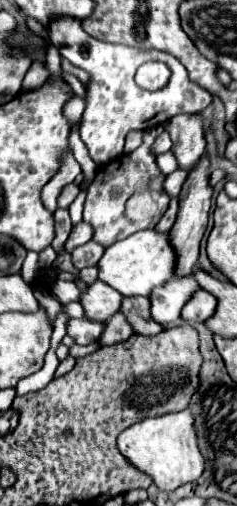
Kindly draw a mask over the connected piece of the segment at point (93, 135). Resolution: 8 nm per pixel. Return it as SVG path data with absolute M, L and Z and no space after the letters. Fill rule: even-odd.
M63 16L51 20L49 40L61 52L61 56L65 56L73 66L79 65L81 70L89 74L89 82L85 84L85 112L81 120L81 140L85 142L89 156L97 166L103 166L123 154L125 136L131 130L147 130L147 126L153 126L155 118L159 120L159 116L161 124L165 124L167 120L179 114L199 114L213 100L213 96L205 88L189 80L187 70L175 56L167 52L145 52L139 48L127 48L95 40L83 31L81 20L77 18ZM149 60L163 62L171 68L167 88L147 92L135 84L133 76L137 68Z

